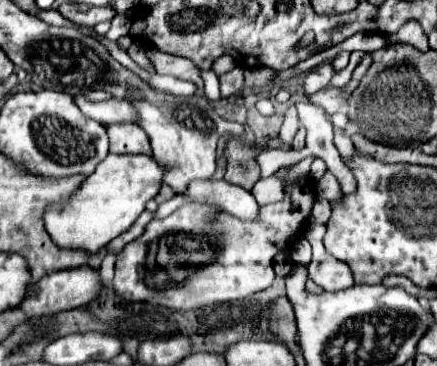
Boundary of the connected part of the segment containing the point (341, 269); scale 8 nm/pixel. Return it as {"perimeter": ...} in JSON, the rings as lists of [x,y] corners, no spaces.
{"perimeter":[[[311,224],[305,232],[305,238],[313,246],[313,260],[307,268],[307,276],[309,276],[309,280],[313,280],[317,286],[321,286],[327,292],[345,290],[345,288],[353,286],[351,270],[345,262],[327,254],[327,250],[321,242],[325,232],[326,225],[323,224]]]}

